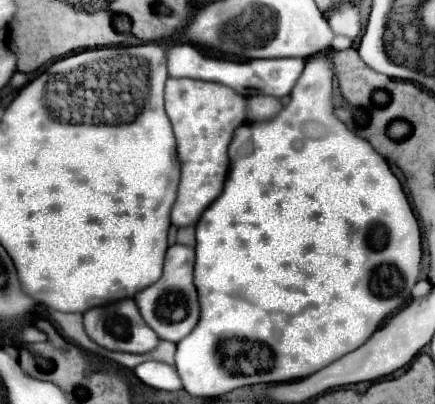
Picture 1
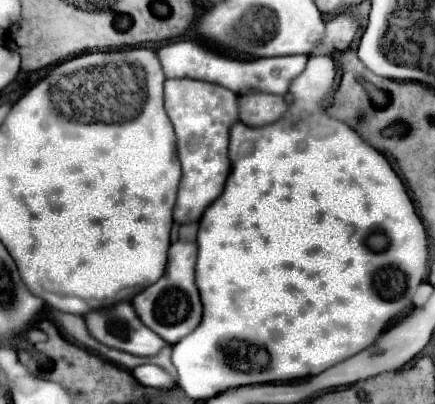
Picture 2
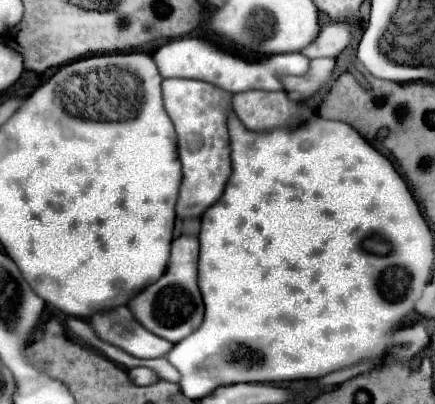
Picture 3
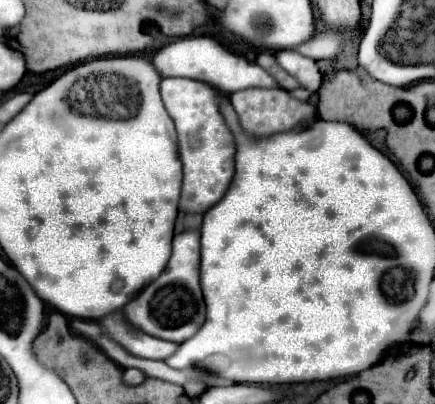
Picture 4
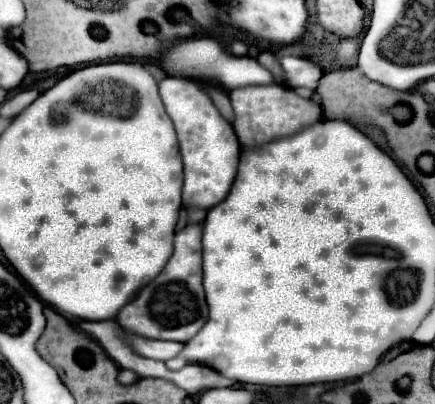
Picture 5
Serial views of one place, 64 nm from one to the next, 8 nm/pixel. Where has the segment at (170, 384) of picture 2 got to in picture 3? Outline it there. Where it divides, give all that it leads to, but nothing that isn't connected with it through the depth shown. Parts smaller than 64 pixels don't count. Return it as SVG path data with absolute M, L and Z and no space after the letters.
M132 368L132 370L128 370L128 374L138 386L150 386L150 384L160 380L158 374L154 370L150 370L150 368Z

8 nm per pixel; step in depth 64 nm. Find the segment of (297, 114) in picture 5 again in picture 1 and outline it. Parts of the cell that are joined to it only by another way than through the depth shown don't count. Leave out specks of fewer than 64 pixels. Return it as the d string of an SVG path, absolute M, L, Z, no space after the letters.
M252 96L248 98L248 120L268 120L274 116L274 112L280 112L282 104L278 98L272 96Z

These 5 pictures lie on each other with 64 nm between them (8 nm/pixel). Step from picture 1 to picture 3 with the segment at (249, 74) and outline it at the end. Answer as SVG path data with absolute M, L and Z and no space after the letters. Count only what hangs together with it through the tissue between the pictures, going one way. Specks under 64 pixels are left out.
M178 38L172 42L166 42L154 52L154 60L158 64L158 70L164 78L188 78L204 80L210 84L216 84L218 88L224 88L228 92L246 92L246 90L284 90L282 76L302 76L308 72L310 60L304 54L276 54L262 62L246 62L238 56L226 54L212 46L206 40L198 38Z

